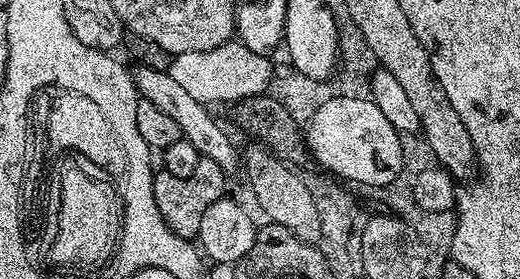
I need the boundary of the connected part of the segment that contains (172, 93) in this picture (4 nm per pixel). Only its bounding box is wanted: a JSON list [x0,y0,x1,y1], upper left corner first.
[135,67,239,175]

